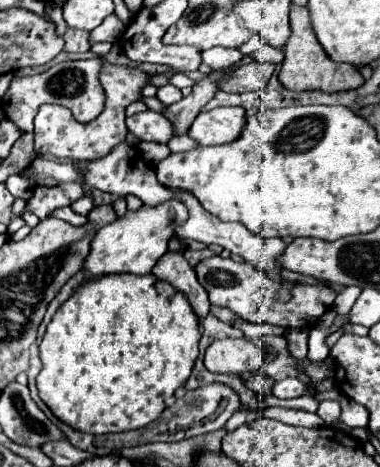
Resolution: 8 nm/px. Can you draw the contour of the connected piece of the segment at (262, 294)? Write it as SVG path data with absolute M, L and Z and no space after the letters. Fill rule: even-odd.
M221 255L209 257L201 261L197 267L197 279L209 293L209 301L219 307L227 307L233 313L237 313L241 319L251 321L251 323L271 323L279 325L283 329L291 327L315 327L319 317L333 308L333 303L337 294L329 287L305 285L294 283L289 285L292 297L289 302L281 303L276 297L276 292L281 289L281 285L271 281L267 275L254 269L251 265L243 261L235 261L231 257L223 259Z

